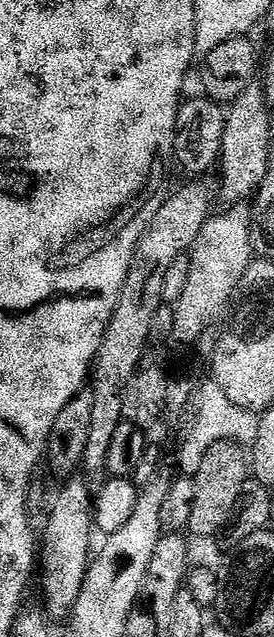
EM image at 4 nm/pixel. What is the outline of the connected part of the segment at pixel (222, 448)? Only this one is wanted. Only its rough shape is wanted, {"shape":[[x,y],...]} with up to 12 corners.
{"shape":[[241,444],[206,449],[194,476],[195,538],[231,521],[250,459]]}

